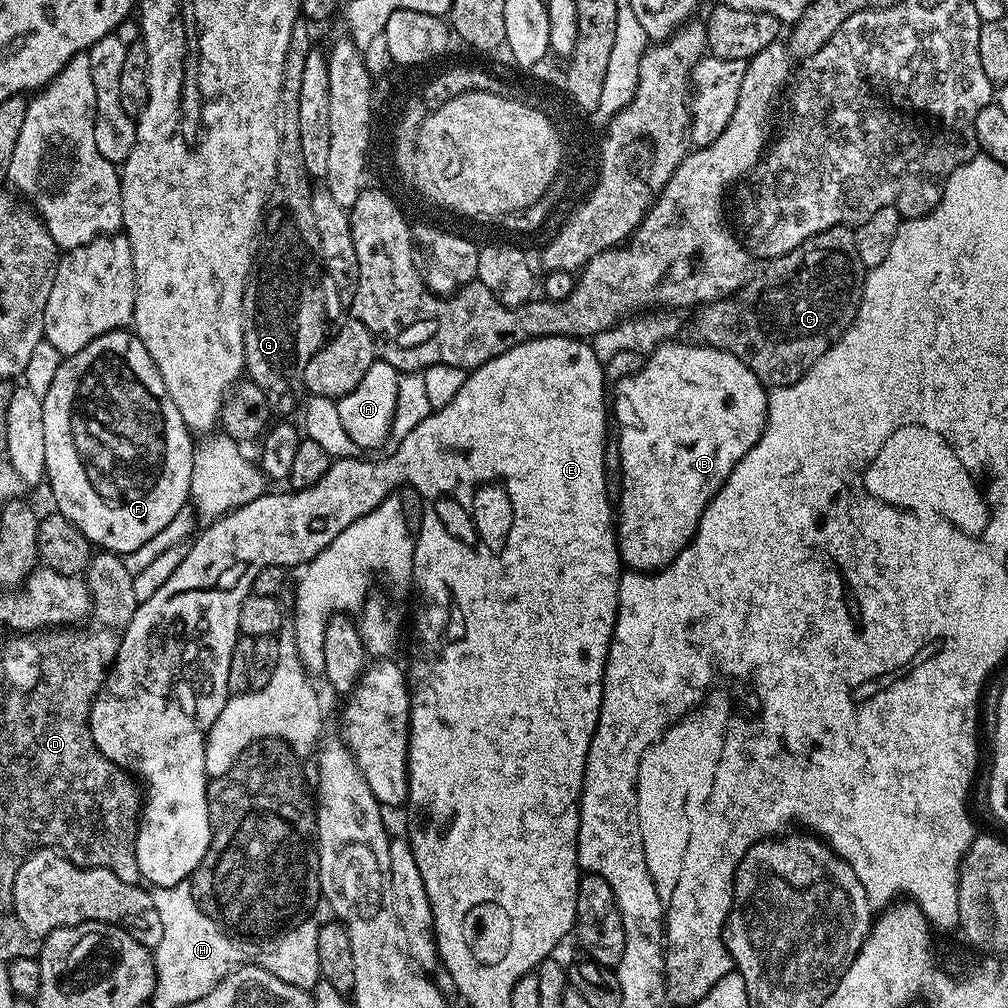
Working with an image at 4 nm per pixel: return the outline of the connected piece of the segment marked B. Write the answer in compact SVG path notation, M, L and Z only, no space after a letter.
M661 342L655 349L647 353L640 369L617 380L614 384L616 393L613 396L611 393L610 396L614 424L615 427L616 424L620 427L618 443L621 452L621 492L614 504L616 538L620 541L620 559L623 567L634 572L659 572L660 569L672 563L672 559L696 537L696 531L706 506L716 497L718 490L726 482L726 478L730 478L734 466L738 466L738 462L743 456L747 452L751 452L752 447L758 442L758 438L762 438L768 417L769 389L754 374L754 370L750 370L750 366L746 366L746 362L734 358L734 354L723 352L717 348L709 348L700 342L695 342L696 344L668 343Z

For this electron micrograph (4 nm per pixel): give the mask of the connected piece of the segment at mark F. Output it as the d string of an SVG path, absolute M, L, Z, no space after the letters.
M117 330L107 332L94 342L90 342L78 354L61 359L58 370L54 374L54 382L50 382L50 390L43 396L44 429L46 430L46 484L52 487L52 500L55 511L61 512L97 549L106 552L125 554L136 550L144 542L150 542L154 534L169 525L174 516L189 503L190 482L192 481L192 453L194 436L189 432L178 406L174 406L174 398L166 390L166 382L162 382L162 374L158 374L158 366L150 358L146 346L136 337L135 331Z

